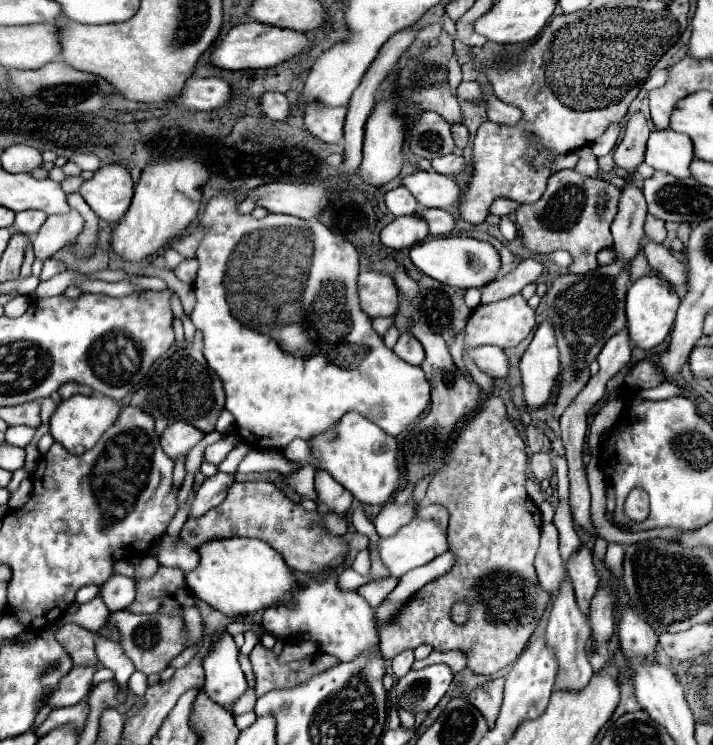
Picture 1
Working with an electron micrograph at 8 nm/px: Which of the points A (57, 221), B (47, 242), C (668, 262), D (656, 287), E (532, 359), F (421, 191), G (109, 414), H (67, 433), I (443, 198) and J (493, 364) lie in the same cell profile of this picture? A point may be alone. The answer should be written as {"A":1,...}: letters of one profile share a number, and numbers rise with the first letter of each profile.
{"A":1,"B":1,"C":2,"D":3,"E":4,"F":5,"G":6,"H":6,"I":5,"J":7}

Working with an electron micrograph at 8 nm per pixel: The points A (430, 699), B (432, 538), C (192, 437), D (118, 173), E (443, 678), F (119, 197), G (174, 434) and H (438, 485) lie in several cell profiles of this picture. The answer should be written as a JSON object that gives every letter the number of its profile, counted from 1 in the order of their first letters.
{"A":1,"B":2,"C":3,"D":4,"E":1,"F":4,"G":3,"H":5}

